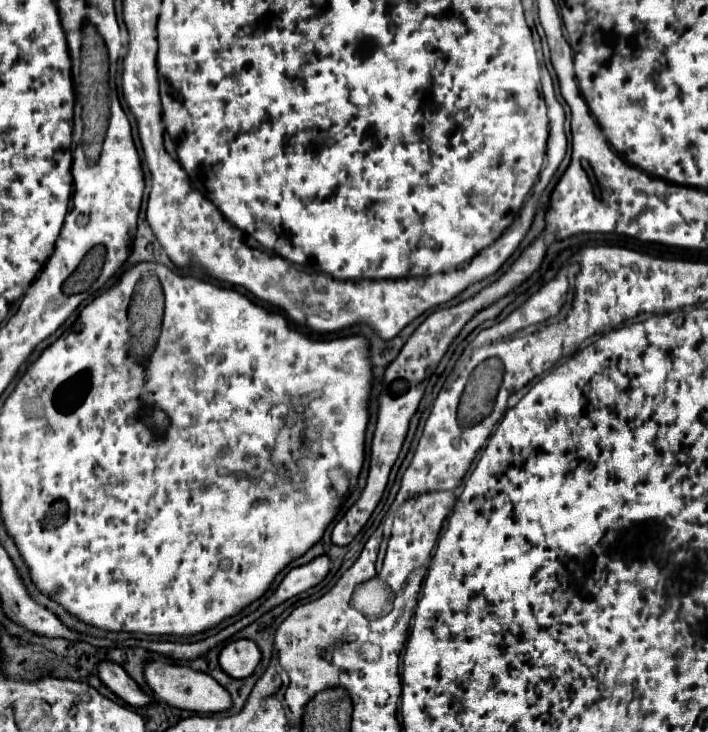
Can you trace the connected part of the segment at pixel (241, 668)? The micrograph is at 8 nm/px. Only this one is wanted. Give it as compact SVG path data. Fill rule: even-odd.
M249 639L231 641L219 655L219 663L227 675L233 679L249 677L261 661L259 647Z

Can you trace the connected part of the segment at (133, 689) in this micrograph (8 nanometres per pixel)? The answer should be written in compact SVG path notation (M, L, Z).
M101 663L99 665L99 679L115 693L119 695L127 705L131 707L145 707L155 701L155 697L143 693L139 685L117 665L117 663Z

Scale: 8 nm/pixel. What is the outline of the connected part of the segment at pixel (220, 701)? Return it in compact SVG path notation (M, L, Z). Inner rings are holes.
M153 661L145 669L145 679L159 701L169 703L179 709L187 709L187 711L195 711L195 713L221 713L221 711L231 709L231 705L233 705L227 689L223 689L211 675L193 671L191 667Z

